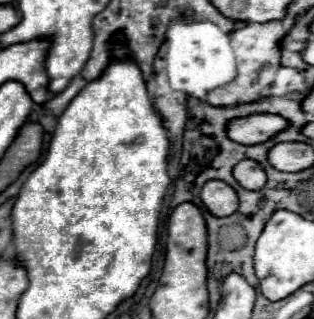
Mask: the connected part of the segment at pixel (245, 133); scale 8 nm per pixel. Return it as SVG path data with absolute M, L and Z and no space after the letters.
M255 113L243 119L231 119L231 123L227 123L227 137L243 145L257 145L267 141L269 137L273 137L285 127L287 127L287 121L279 115Z

